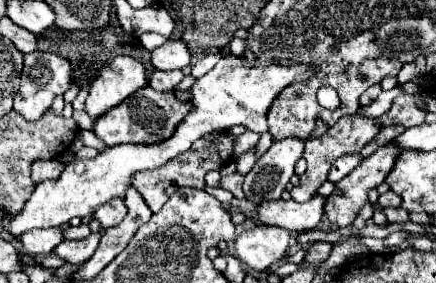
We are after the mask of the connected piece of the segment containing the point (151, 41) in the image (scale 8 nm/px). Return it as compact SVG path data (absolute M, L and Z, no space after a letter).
M142 33L142 35L140 35L140 43L142 43L148 51L160 47L164 41L166 41L166 37L162 37L162 35L158 35L158 33Z

